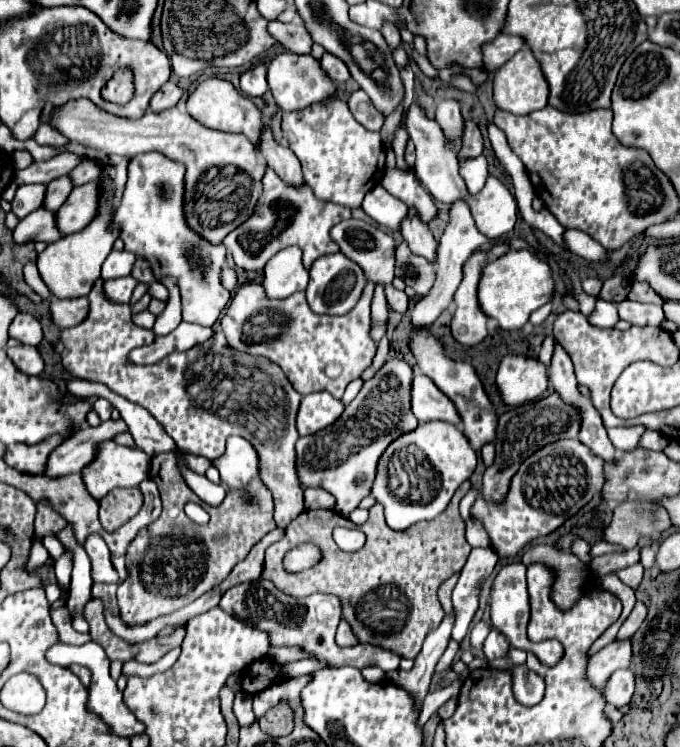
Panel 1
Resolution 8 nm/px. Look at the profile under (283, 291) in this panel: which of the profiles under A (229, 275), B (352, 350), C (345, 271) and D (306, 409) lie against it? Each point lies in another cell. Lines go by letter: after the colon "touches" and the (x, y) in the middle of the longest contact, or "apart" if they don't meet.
A: apart
B: touches (276, 299)
C: touches (307, 281)
D: apart

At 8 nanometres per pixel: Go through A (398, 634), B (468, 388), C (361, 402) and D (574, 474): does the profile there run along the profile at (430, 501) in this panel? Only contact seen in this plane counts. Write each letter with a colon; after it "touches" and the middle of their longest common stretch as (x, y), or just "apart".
A: touches (419, 521)
B: touches (466, 438)
C: touches (385, 450)
D: apart

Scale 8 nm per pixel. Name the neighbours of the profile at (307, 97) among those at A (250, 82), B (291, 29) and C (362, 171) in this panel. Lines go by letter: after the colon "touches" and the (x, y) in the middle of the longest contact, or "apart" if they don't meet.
A: touches (266, 77)
B: touches (296, 53)
C: touches (309, 105)

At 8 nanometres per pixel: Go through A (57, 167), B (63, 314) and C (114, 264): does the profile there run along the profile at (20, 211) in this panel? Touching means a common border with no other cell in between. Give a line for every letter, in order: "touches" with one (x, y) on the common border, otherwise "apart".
A: touches (32, 183)
B: apart
C: apart

